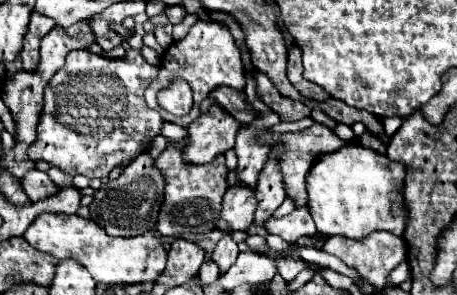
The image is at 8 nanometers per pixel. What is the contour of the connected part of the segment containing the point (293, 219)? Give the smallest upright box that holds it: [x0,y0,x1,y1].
[265,206,317,244]

